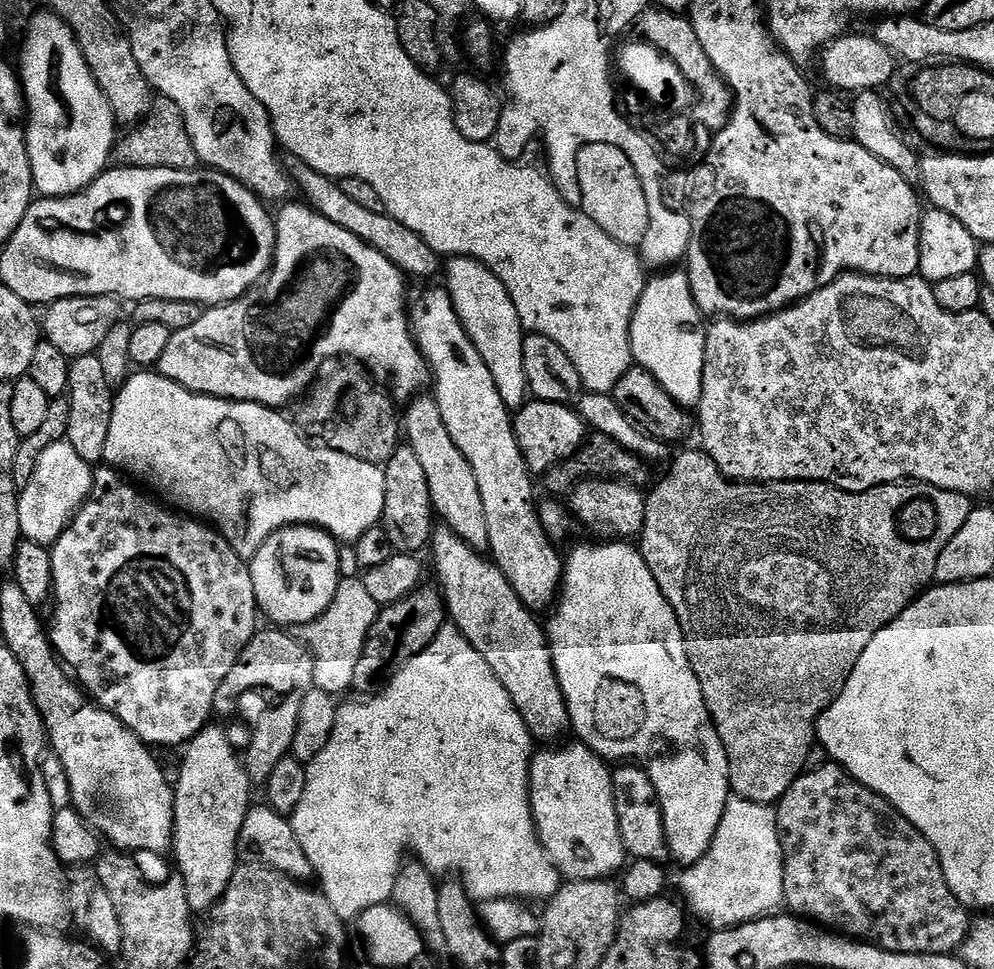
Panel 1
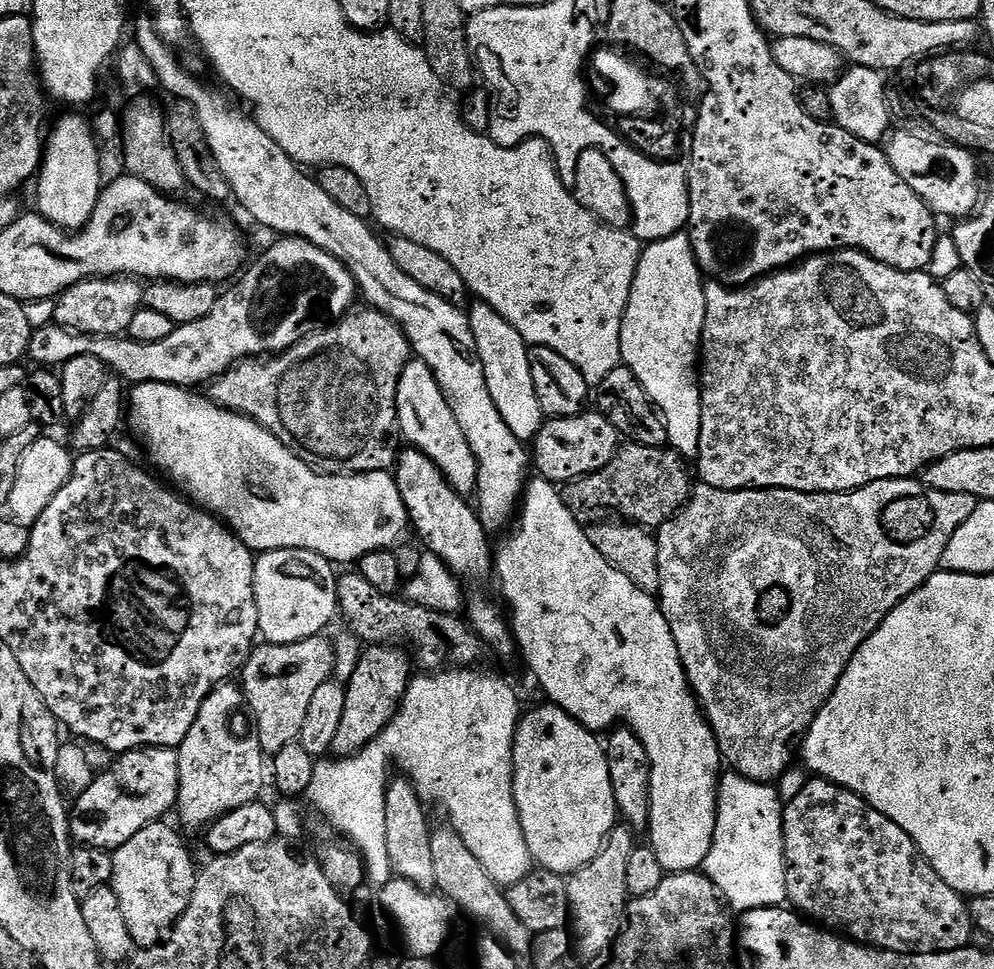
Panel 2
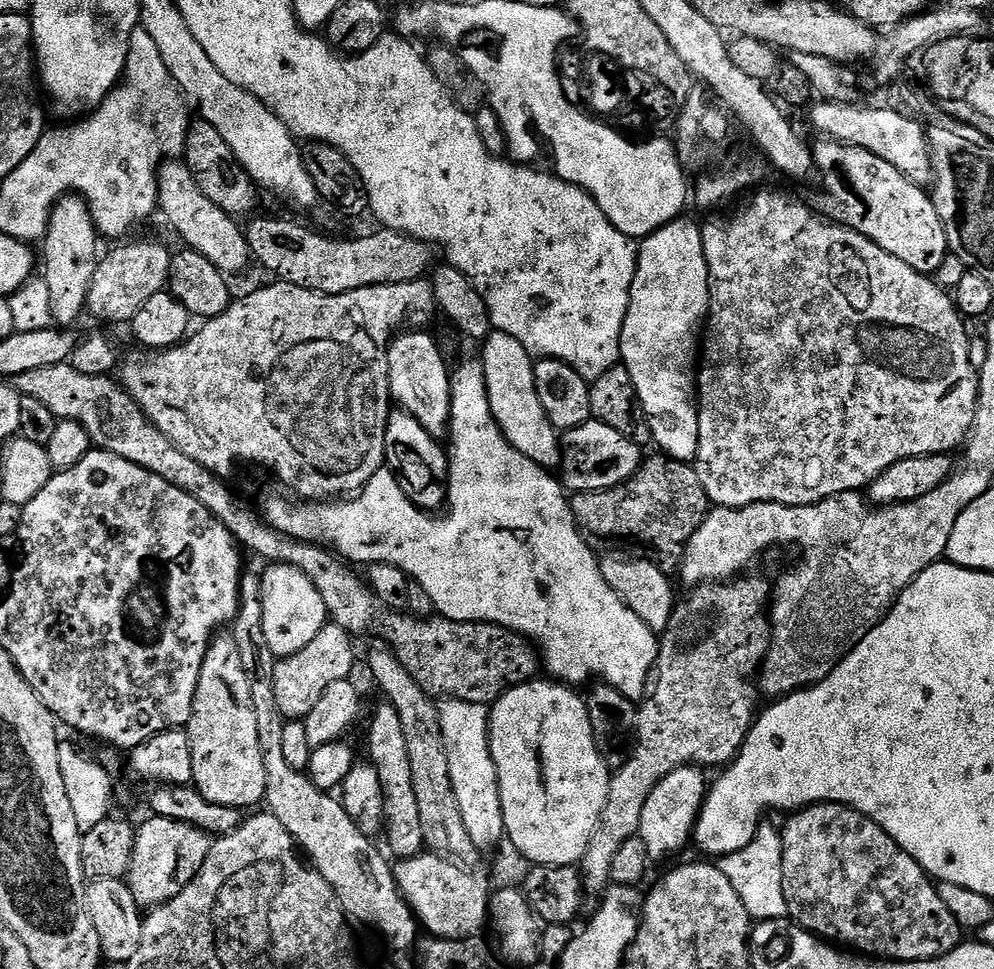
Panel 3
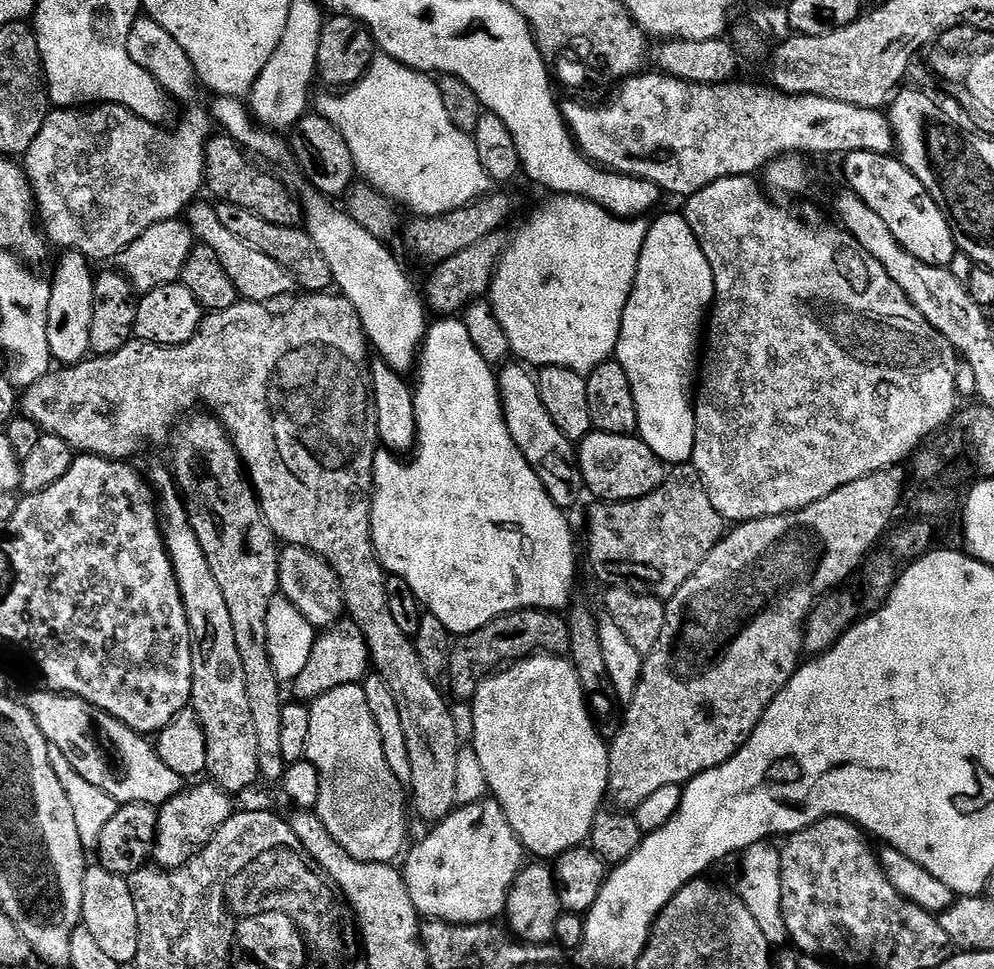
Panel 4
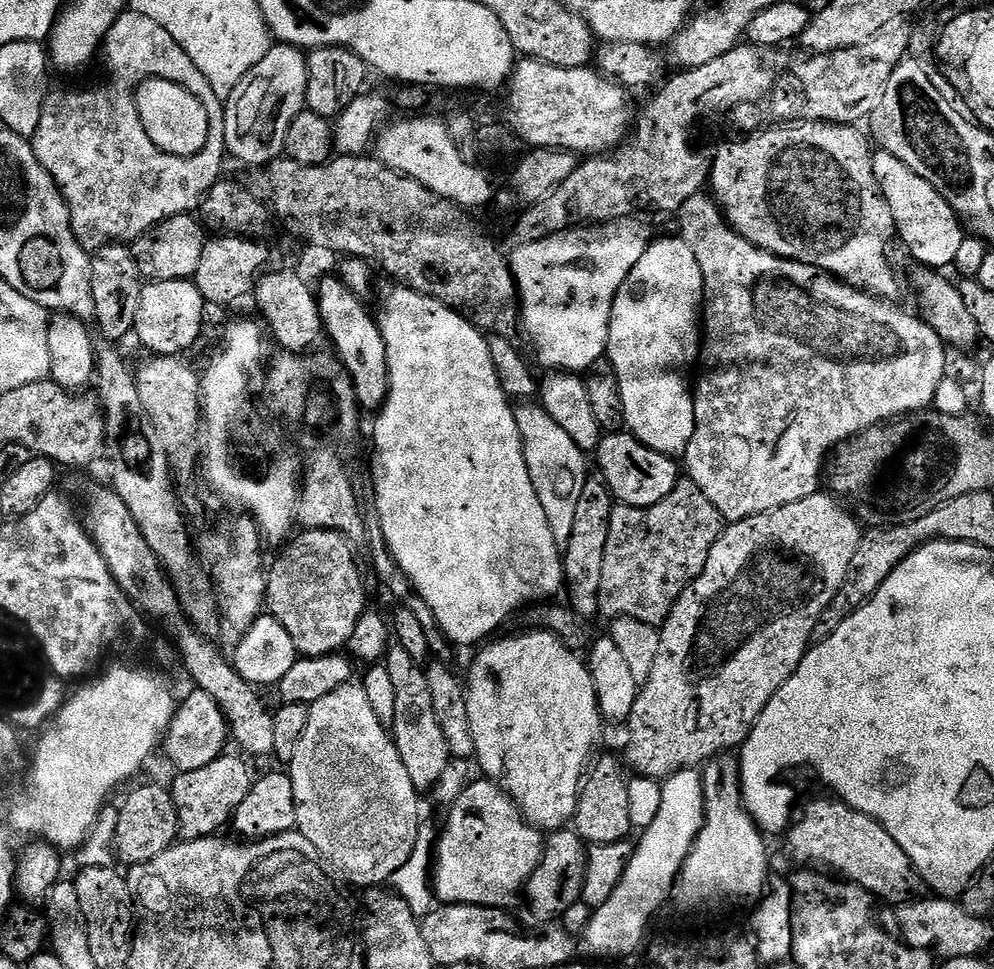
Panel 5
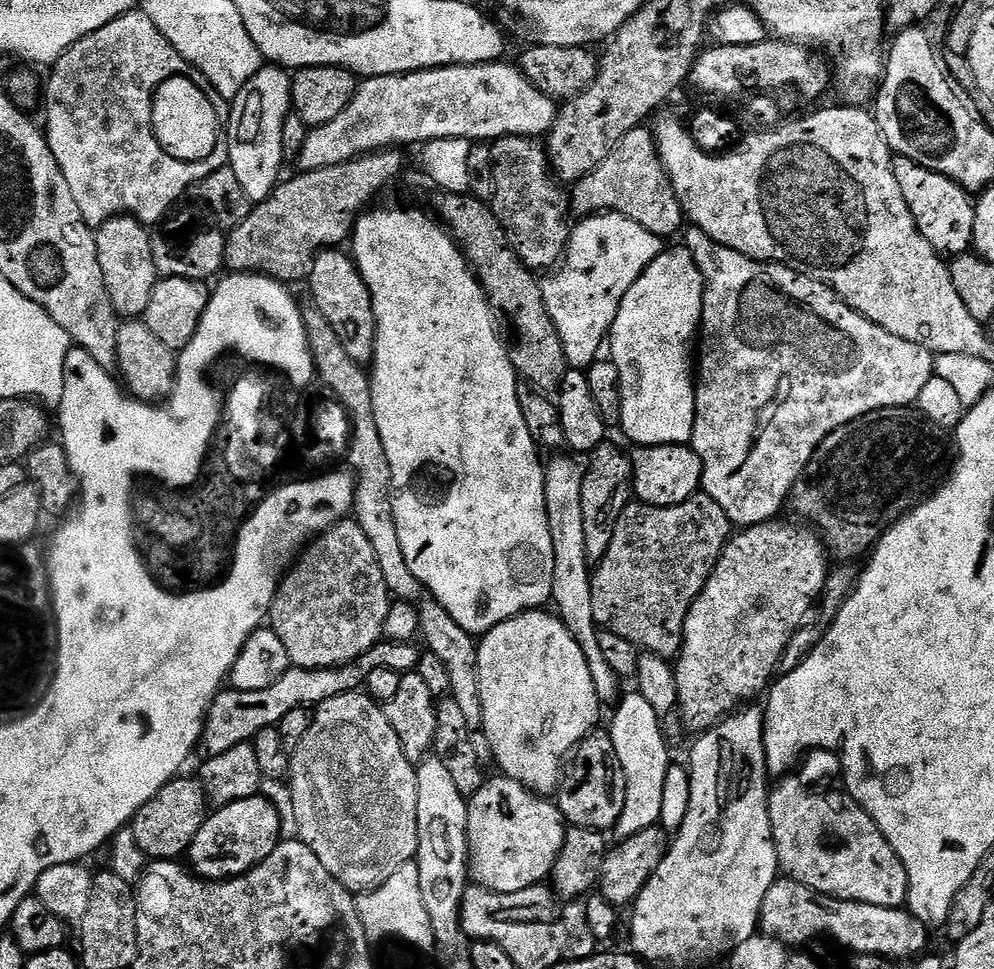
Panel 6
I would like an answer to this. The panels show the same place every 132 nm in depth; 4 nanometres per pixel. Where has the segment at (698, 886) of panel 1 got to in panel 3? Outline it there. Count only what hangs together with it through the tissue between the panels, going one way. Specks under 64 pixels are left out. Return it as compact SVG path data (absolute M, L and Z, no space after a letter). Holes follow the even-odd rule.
M761 823L757 828L750 846L723 857L718 864L722 874L730 878L734 890L738 890L746 910L756 922L783 920L788 916L788 899L784 893L784 871L782 870L784 837L779 827L775 828L768 823Z

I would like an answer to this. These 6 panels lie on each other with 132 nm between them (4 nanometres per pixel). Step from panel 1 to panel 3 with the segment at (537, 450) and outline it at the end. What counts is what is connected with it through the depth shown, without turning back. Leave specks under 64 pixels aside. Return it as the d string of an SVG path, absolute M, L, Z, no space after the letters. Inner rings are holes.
M587 420L582 426L563 433L560 441L559 479L569 493L597 492L626 482L640 468L641 445L618 434L614 426L606 426L600 420Z

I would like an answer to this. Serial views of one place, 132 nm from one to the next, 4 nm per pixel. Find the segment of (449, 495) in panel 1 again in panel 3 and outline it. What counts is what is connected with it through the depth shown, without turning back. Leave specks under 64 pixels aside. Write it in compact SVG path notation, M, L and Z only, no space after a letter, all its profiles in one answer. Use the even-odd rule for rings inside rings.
M408 330L397 335L388 346L390 362L390 390L392 399L403 411L408 412L432 436L449 435L452 418L452 378L450 364L444 361L436 340L424 330Z

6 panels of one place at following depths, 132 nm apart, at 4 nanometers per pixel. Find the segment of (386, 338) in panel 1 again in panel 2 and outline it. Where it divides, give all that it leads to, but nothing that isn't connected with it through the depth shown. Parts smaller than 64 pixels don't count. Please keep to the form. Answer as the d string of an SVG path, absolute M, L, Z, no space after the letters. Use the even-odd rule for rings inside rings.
M297 236L273 240L276 241L261 254L260 261L248 273L245 271L239 277L240 284L233 283L231 285L233 288L218 298L214 310L210 310L206 318L198 318L198 322L179 325L170 334L170 338L162 338L162 342L138 342L119 336L87 336L81 332L72 332L53 322L45 328L33 331L27 359L33 360L33 365L55 369L70 362L70 358L93 356L101 360L119 379L132 386L146 382L181 386L204 383L207 385L217 376L224 375L245 360L271 358L288 348L293 348L297 342L305 340L311 332L317 331L316 316L321 316L324 322L335 322L353 311L355 304L352 303L358 300L358 285L352 271L341 260Z

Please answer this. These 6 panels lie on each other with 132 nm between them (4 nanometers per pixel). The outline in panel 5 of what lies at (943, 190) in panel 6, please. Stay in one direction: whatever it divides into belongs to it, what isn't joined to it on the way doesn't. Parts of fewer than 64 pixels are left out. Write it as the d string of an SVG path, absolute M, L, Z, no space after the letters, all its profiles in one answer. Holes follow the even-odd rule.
M880 150L873 155L872 161L874 178L894 214L897 235L901 241L904 239L909 254L927 269L951 269L966 237L966 229L954 214L950 202L946 202L926 178L918 178L906 162L894 158L894 154Z

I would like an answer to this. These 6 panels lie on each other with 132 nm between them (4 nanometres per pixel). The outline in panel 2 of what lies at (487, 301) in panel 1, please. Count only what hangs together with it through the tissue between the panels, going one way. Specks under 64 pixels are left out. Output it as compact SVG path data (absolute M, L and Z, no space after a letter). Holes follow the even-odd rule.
M473 303L468 310L471 332L486 373L486 390L502 414L502 422L510 426L514 438L525 442L535 441L546 419L542 406L538 406L538 394L534 394L534 378L530 376L529 345L518 330L498 315L489 304Z

